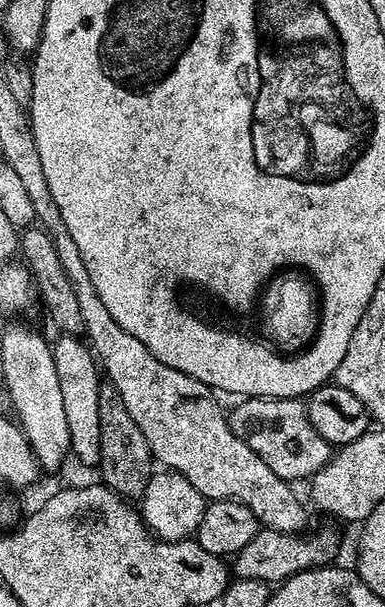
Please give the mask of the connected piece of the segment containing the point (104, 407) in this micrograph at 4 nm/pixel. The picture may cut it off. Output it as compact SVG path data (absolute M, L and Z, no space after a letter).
M115 386L99 387L98 411L100 413L101 452L99 476L102 483L128 500L140 499L153 473L153 459L148 442L129 415L125 402Z

